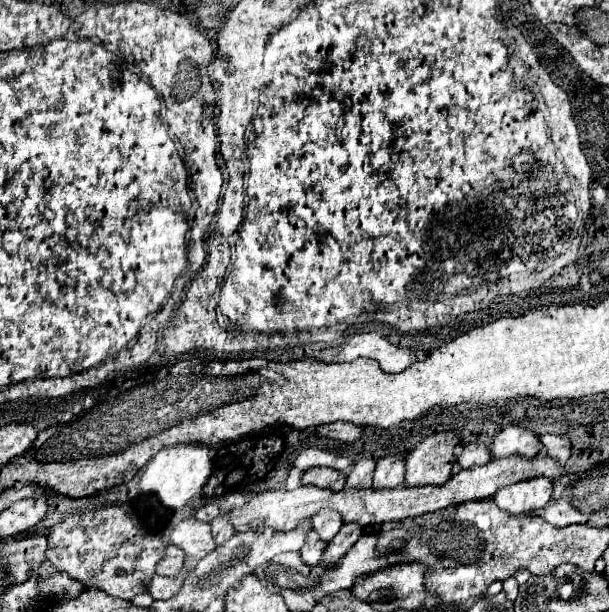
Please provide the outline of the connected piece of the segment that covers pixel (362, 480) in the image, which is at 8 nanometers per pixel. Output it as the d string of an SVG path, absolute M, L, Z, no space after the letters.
M361 459L353 465L351 473L347 475L347 485L357 487L357 489L367 489L371 487L373 481L373 471L375 471L375 459Z

